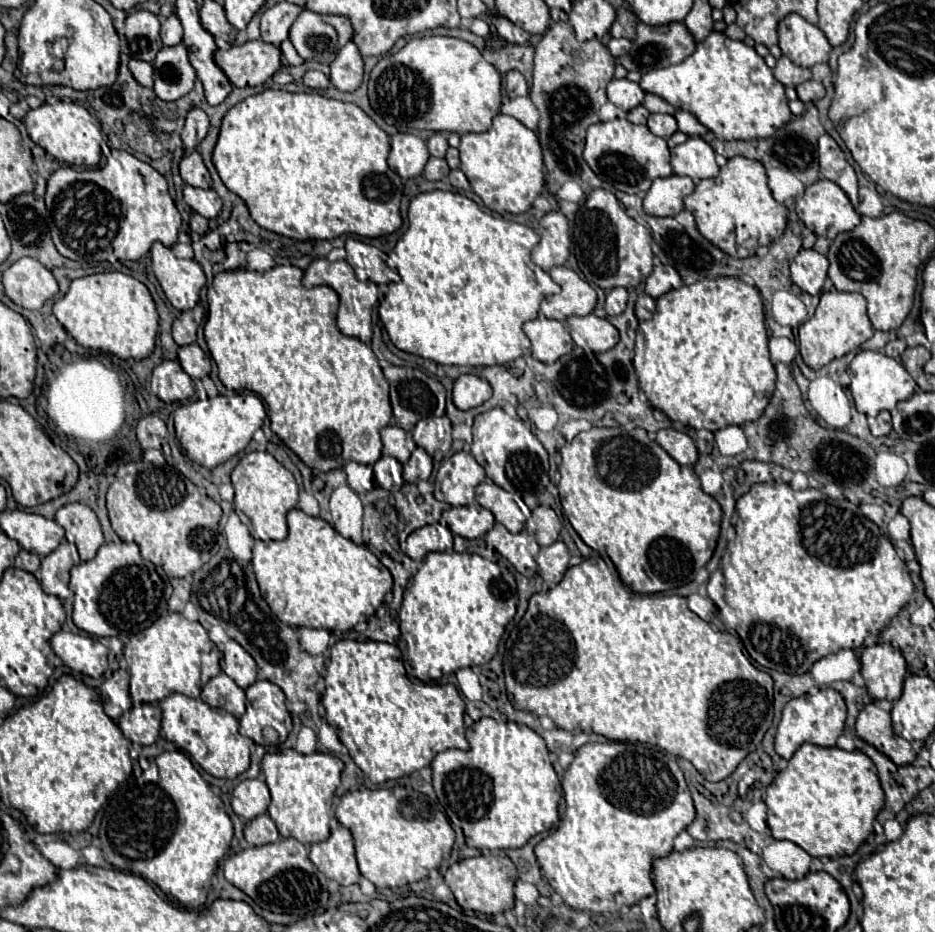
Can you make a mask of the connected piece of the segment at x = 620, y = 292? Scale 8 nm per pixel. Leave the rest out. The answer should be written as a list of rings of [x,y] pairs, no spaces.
[[[612,288],[606,294],[606,312],[610,316],[622,314],[626,310],[626,302],[628,302],[628,292],[624,288]]]

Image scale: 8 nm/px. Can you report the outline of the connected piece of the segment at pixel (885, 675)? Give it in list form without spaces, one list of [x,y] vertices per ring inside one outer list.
[[[876,644],[864,648],[860,656],[860,672],[866,680],[866,690],[874,700],[886,698],[896,702],[902,694],[906,662],[900,650],[890,644]]]

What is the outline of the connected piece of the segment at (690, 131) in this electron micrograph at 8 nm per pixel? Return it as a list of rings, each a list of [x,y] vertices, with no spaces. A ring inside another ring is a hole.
[[[676,110],[676,120],[678,120],[678,128],[682,132],[686,132],[688,136],[704,136],[708,130],[696,120],[696,116],[692,116],[690,112],[686,110]]]

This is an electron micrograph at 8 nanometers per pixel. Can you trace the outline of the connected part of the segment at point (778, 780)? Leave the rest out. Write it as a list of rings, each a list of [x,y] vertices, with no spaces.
[[[802,744],[794,756],[788,760],[786,770],[778,772],[772,784],[766,788],[766,806],[768,806],[768,828],[776,840],[790,840],[804,848],[810,856],[852,856],[858,846],[870,836],[876,814],[884,806],[884,792],[880,788],[878,772],[874,762],[860,750],[840,750],[840,748],[822,748],[816,744]]]

